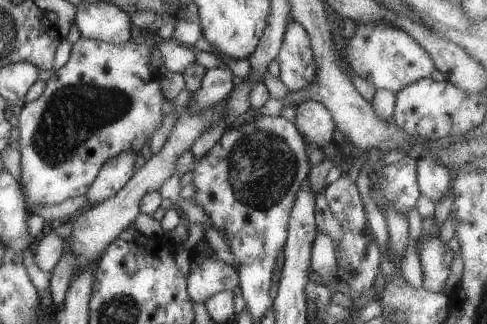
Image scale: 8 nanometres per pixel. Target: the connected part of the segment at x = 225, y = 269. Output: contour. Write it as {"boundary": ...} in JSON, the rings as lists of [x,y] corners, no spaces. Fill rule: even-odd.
{"boundary":[[[194,248],[191,258],[187,291],[193,303],[204,304],[205,299],[210,298],[210,296],[222,291],[233,291],[235,286],[239,284],[239,274],[235,267],[222,261],[222,259],[218,259],[215,254],[210,254],[206,258],[202,252],[197,252]]]}

